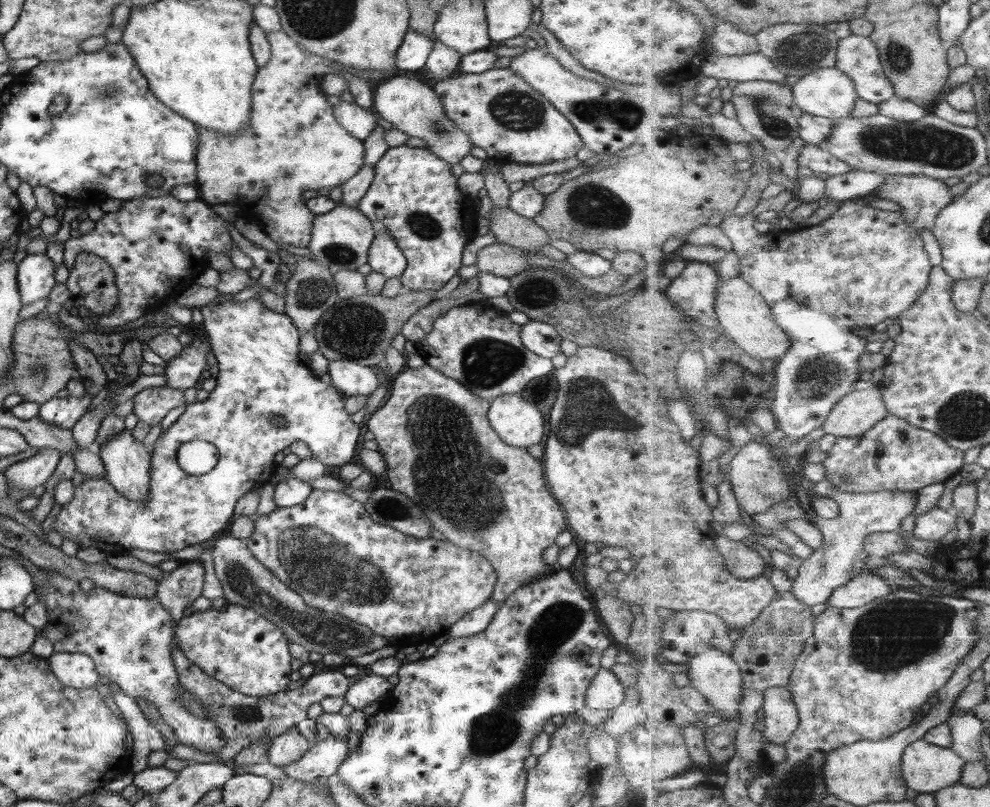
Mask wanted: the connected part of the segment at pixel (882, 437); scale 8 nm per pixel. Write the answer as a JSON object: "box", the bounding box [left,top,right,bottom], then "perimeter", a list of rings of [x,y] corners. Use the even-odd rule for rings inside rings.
{"box":[821,415,965,493],"perimeter":[[[893,415],[861,436],[836,438],[827,453],[828,457],[821,462],[825,479],[835,488],[852,493],[916,491],[930,484],[945,484],[959,473],[965,460],[965,452],[949,445],[935,432],[913,427],[907,420]]]}

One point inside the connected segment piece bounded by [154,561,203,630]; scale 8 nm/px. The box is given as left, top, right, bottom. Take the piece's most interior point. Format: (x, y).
(175, 589)

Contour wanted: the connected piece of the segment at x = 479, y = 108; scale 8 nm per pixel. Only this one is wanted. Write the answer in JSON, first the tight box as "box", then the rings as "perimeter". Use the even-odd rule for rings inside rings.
{"box":[432,68,582,164],"perimeter":[[[491,68],[481,74],[463,74],[457,71],[451,78],[435,83],[432,91],[439,99],[446,120],[450,120],[466,134],[472,146],[485,150],[487,158],[495,164],[549,164],[575,156],[582,147],[581,139],[573,125],[569,124],[542,94],[533,90],[521,77],[507,68]]]}

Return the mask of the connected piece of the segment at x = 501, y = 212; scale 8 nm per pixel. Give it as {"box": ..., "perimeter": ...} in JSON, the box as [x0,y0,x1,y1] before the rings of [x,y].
{"box":[488,207,551,253],"perimeter":[[[493,207],[490,216],[488,228],[495,235],[495,243],[531,253],[551,240],[532,219],[518,216],[507,207]]]}

